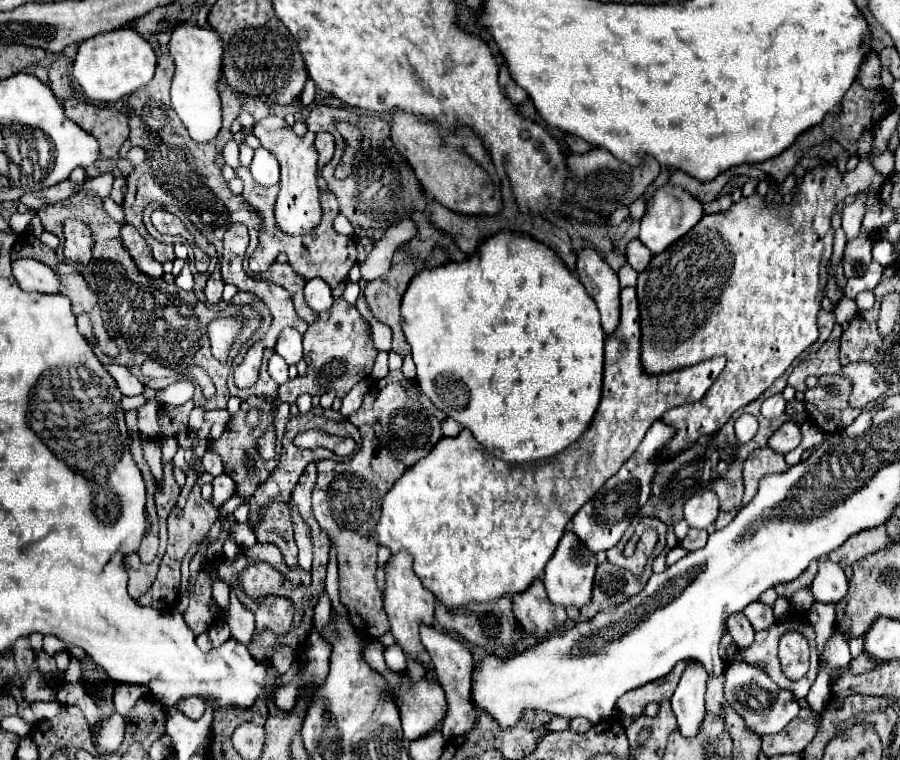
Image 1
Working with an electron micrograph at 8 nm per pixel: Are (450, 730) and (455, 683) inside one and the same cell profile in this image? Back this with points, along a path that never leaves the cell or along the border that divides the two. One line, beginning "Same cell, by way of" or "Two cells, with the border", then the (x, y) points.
Same cell, by way of (449, 723)

